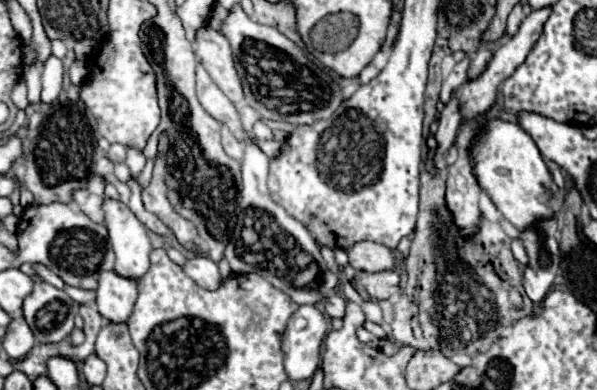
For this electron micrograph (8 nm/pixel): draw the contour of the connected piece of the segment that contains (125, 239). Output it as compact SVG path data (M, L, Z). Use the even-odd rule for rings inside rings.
M106 198L104 214L106 228L110 232L110 244L116 252L114 272L138 282L150 268L152 242L148 232L144 224L134 216L134 212L118 200Z

